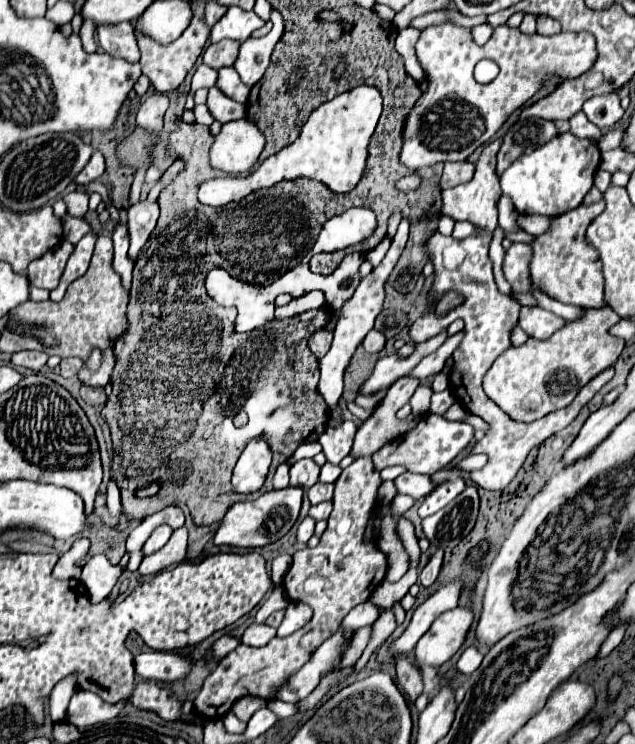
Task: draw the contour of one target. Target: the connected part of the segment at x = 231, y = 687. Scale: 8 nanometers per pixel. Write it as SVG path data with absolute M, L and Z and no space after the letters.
M369 456L357 458L349 468L341 472L335 482L335 496L333 496L333 512L327 520L327 530L323 532L319 544L315 548L305 548L293 554L293 564L283 578L287 590L293 590L293 600L313 606L313 618L291 636L279 638L275 636L265 646L247 646L239 644L233 652L229 652L219 666L205 678L199 696L195 698L195 712L203 718L217 720L229 712L231 704L245 696L259 696L259 698L273 698L273 694L289 680L291 674L299 672L303 664L311 658L313 650L337 630L345 614L369 600L375 586L381 584L387 560L385 554L377 548L375 542L361 542L365 532L365 522L369 514L373 514L377 488L381 484L379 472L373 468Z

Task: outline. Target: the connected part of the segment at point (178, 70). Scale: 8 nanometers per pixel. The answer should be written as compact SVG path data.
M193 16L191 24L189 24L187 30L181 34L181 38L177 38L175 42L171 42L171 44L167 44L167 46L157 44L155 40L151 40L151 38L147 38L147 36L139 36L139 38L137 38L141 53L139 64L141 64L143 74L151 80L151 84L153 84L159 92L175 90L175 88L185 80L187 72L195 66L199 54L201 54L203 48L205 48L207 36L209 36L209 28L207 28L197 16Z

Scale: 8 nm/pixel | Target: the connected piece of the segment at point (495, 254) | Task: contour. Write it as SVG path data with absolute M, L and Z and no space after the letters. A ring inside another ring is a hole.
M501 227L495 229L495 236L492 236L491 242L489 245L489 257L493 264L493 274L499 290L503 294L511 294L511 286L509 282L505 280L503 276L502 264L505 257L505 249L502 246L502 240L504 239L504 230Z

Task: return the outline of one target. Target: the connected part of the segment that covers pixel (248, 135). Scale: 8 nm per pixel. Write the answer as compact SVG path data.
M227 122L211 146L211 166L229 174L247 174L265 148L263 132L247 122Z

